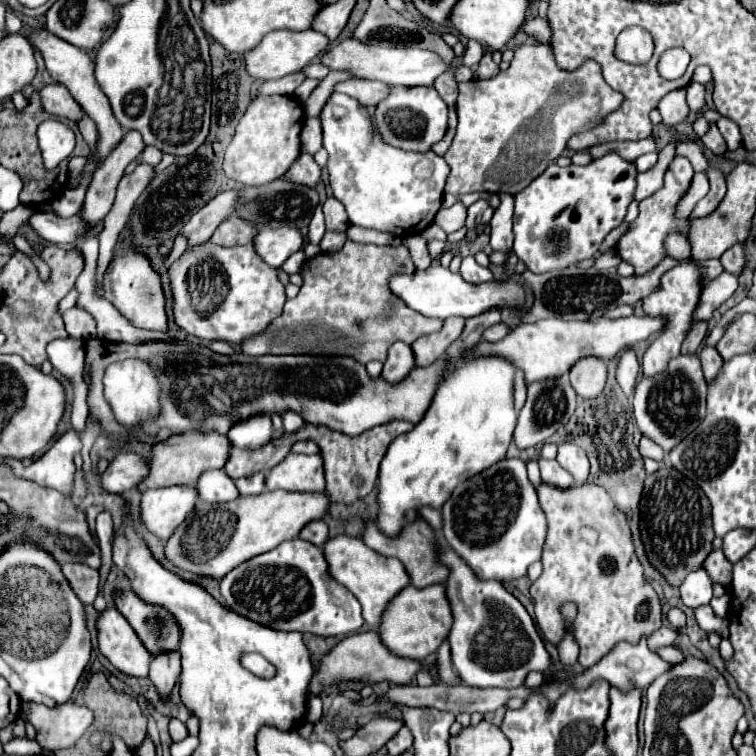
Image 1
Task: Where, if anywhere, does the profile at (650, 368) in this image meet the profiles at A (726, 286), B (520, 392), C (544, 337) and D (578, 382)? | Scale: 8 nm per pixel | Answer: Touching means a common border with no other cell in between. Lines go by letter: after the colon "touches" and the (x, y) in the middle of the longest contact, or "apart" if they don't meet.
A: touches (697, 304)
B: apart
C: touches (662, 326)
D: apart

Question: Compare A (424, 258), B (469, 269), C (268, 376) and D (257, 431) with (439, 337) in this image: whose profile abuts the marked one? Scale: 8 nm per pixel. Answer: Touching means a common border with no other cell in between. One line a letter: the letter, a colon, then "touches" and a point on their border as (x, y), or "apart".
A: apart
B: apart
C: touches (429, 365)
D: apart

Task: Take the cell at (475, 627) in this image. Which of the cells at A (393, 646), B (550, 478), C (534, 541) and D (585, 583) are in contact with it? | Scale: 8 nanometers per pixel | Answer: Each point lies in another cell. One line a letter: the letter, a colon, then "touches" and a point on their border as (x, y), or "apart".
A: touches (450, 608)
B: apart
C: touches (468, 564)
D: touches (538, 630)

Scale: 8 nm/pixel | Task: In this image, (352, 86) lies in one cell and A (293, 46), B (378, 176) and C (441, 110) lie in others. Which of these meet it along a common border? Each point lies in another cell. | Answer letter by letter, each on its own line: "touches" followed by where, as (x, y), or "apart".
A: apart
B: touches (355, 100)
C: touches (382, 100)

